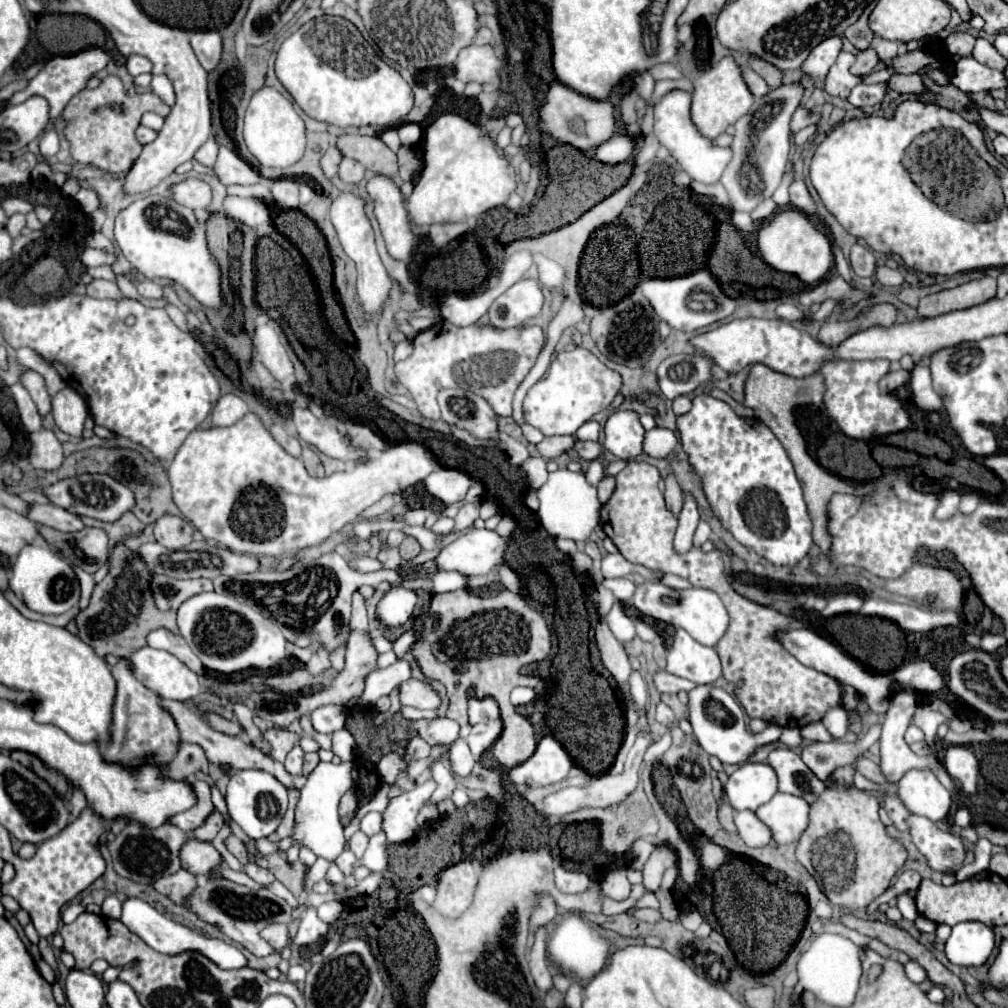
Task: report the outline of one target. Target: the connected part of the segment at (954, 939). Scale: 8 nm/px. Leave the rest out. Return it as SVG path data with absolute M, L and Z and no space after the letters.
M980 921L958 923L952 927L944 951L954 965L984 965L996 953L994 933Z

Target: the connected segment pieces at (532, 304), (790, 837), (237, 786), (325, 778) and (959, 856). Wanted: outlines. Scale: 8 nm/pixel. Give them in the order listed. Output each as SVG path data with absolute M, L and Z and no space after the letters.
M520 279L498 297L490 311L490 323L494 327L520 327L540 313L544 295L536 279Z
M776 793L766 805L756 809L756 817L772 829L772 833L776 837L776 843L794 843L794 841L800 839L800 835L808 827L808 803L804 803L804 799L800 799L796 795Z
M262 769L234 771L226 789L226 803L232 821L236 821L252 839L260 839L274 833L284 819L288 809L288 791L274 775Z
M320 761L318 767L308 775L306 785L302 787L302 795L296 805L296 829L292 837L296 839L298 835L318 857L334 859L344 847L342 823L338 817L338 801L346 791L354 789L356 777L358 777L356 773L358 773L358 767L352 761L346 761L340 765Z
M918 815L908 819L908 827L914 845L926 857L930 869L938 873L954 873L964 863L968 847L958 833L940 829L930 819Z

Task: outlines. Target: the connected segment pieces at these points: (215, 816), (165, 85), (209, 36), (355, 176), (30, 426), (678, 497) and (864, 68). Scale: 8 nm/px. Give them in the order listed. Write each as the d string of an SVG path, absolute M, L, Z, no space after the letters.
M214 811L214 813L204 821L204 827L198 827L198 829L194 831L194 837L196 837L198 841L212 841L222 827L224 827L224 819L222 819L222 815L220 815L218 811Z
M154 75L150 87L152 87L152 91L154 91L156 95L160 95L168 105L174 103L174 89L172 89L172 83L170 83L168 77L164 77L164 75Z
M192 31L190 45L192 45L200 65L206 71L212 71L218 65L220 53L222 53L222 41L220 41L218 31Z
M348 157L342 159L340 169L338 169L338 177L340 177L344 183L356 185L356 183L360 183L360 181L364 179L364 175L366 175L366 169L364 169L360 163L356 163L354 159L348 159Z
M20 383L12 385L10 389L12 389L12 397L14 397L16 405L18 405L18 413L20 413L20 419L24 423L24 427L28 431L38 431L42 427L42 417L38 413L36 403L30 397L30 393Z
M672 475L666 477L664 499L666 499L666 507L668 507L674 515L678 515L680 509L682 509L682 505L684 505L684 495L682 495L682 491L680 491L680 487L678 487L678 483L676 483L676 479L674 479Z
M866 49L866 51L860 51L860 53L856 55L856 63L852 65L850 71L852 71L854 75L862 77L862 75L872 73L874 67L876 67L876 63L878 63L878 55L876 55L876 51L874 51L874 49Z

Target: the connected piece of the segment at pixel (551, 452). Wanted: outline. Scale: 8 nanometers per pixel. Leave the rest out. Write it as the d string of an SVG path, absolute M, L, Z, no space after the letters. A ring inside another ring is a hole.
M548 437L536 445L540 455L546 459L554 459L564 451L570 451L572 447L574 447L574 437Z

